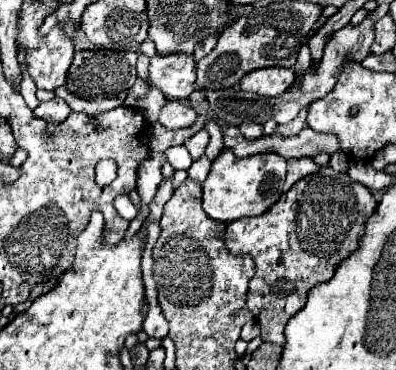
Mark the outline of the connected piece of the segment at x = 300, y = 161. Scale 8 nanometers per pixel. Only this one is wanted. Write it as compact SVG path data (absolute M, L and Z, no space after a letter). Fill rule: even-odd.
M291 158L287 160L287 180L283 186L283 192L287 192L297 180L315 174L319 170L319 164L313 162L313 158Z

